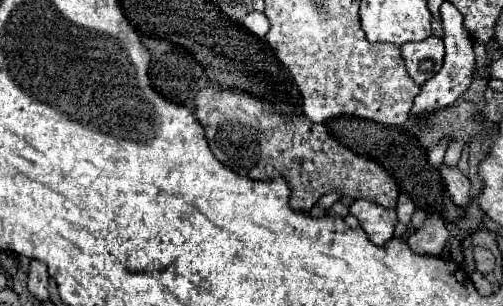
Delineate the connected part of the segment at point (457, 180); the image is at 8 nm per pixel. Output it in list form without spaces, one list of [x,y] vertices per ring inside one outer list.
[[[441,165],[441,175],[445,179],[447,191],[451,195],[451,199],[455,201],[455,205],[459,207],[467,207],[471,203],[471,181],[455,167],[455,169],[447,169],[445,165]]]

